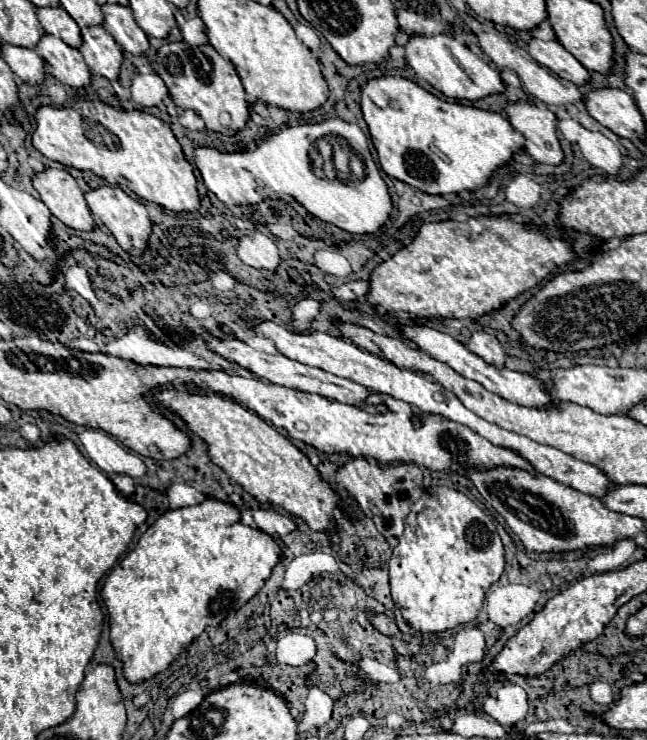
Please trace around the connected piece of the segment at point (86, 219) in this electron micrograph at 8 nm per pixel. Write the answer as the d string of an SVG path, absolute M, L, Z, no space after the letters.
M44 169L44 171L36 173L32 181L34 181L34 189L40 193L40 199L44 201L44 205L66 227L72 227L76 231L92 231L94 229L94 219L92 219L92 213L86 205L86 199L82 195L76 179L68 171L64 171L64 169Z

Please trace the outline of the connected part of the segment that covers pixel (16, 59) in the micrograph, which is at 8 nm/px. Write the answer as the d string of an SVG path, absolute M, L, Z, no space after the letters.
M2 45L2 59L8 67L28 85L40 85L44 81L44 61L34 49L24 49L16 45Z

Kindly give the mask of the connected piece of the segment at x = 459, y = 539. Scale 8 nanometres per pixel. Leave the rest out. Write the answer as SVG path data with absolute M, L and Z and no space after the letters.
M430 487L412 505L404 525L404 535L388 561L392 601L404 621L420 633L440 633L474 621L482 609L488 587L496 583L504 571L504 547L496 533L494 519L488 517L464 493L448 487Z

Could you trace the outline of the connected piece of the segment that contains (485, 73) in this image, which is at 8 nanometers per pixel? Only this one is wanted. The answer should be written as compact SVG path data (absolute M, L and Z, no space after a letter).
M434 35L434 37L410 37L406 45L406 61L414 69L416 77L428 81L434 89L444 93L450 99L478 101L488 95L504 93L506 85L500 79L500 73L488 63L478 59L466 45L458 43L452 35Z

